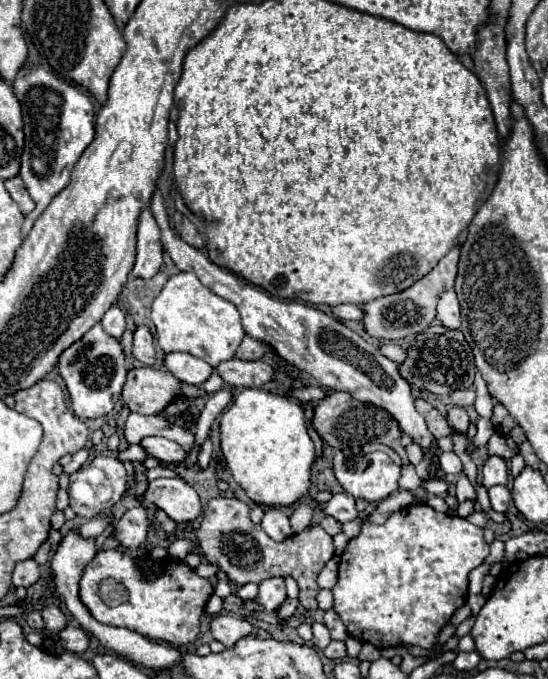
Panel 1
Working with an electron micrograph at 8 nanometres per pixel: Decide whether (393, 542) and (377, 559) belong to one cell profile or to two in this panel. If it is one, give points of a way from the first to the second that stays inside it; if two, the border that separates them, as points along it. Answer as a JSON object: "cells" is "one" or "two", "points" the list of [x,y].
{"cells":"one","points":[[380,559]]}

